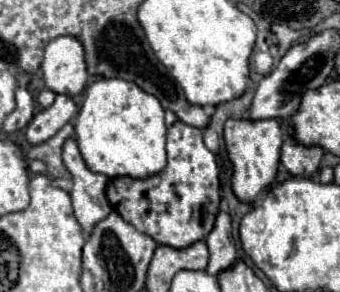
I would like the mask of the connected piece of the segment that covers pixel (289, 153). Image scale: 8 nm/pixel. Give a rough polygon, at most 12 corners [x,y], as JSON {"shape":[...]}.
{"shape":[[293,139],[281,147],[281,163],[295,177],[311,177],[323,159],[321,147]]}

